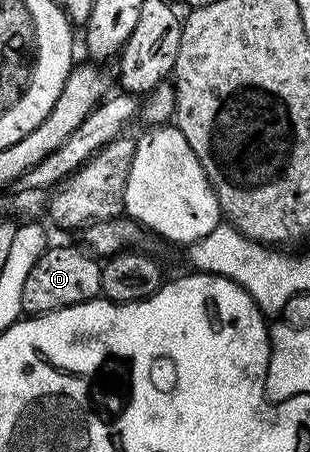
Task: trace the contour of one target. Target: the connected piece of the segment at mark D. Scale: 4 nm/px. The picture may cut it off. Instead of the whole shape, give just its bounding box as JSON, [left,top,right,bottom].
[23,245,102,317]

